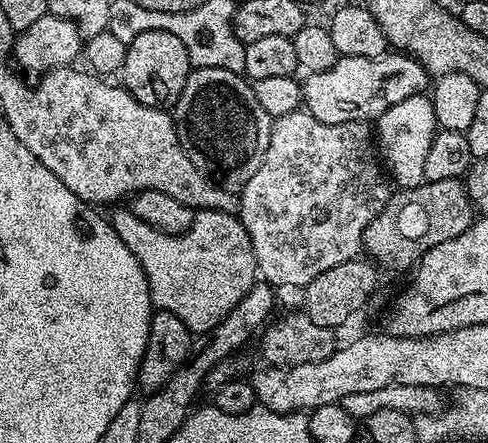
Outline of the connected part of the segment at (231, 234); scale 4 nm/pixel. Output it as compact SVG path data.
M129 209L115 212L111 222L123 245L135 253L147 277L152 306L179 317L191 333L199 335L212 331L258 282L251 237L247 237L247 229L243 229L236 214L196 212L193 224L178 235L169 235L139 221Z

